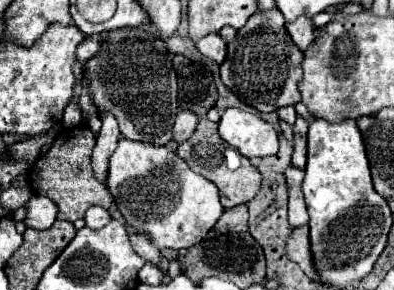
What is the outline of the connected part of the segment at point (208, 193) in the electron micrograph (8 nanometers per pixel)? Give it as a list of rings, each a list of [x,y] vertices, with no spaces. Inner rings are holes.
[[[121,137],[109,159],[105,185],[113,195],[117,209],[125,217],[125,223],[135,227],[139,233],[145,233],[159,249],[193,247],[225,211],[219,203],[217,187],[209,179],[193,173],[169,145],[151,147],[149,143]]]

